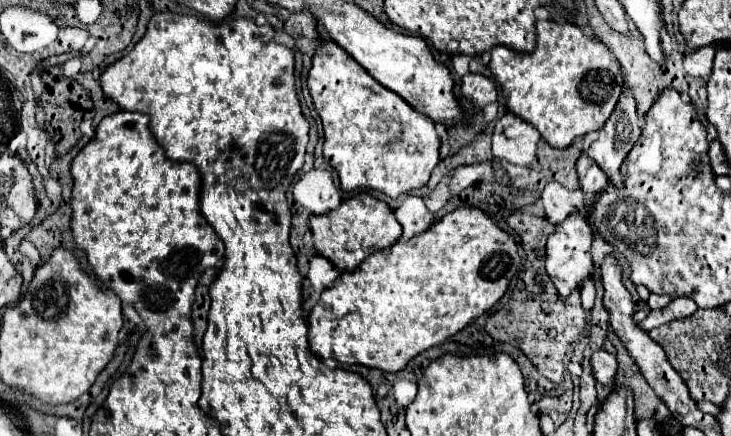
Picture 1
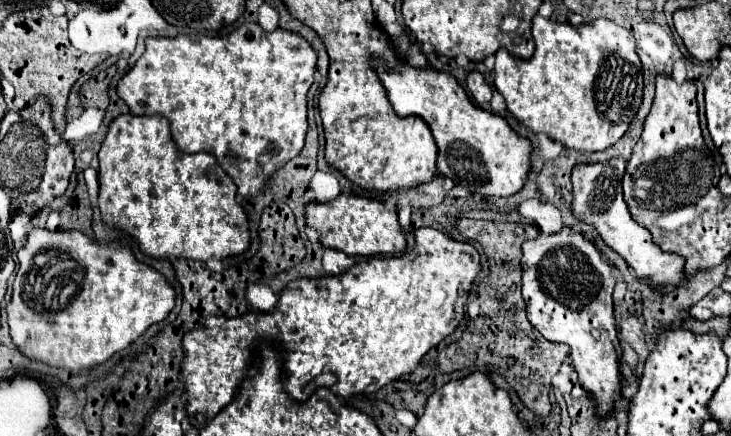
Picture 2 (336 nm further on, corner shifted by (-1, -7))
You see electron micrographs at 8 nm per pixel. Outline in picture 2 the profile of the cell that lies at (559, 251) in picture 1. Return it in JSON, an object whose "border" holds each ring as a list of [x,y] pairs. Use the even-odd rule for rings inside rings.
{"border":[[[570,227],[554,235],[538,235],[536,239],[522,243],[522,297],[526,303],[528,321],[548,341],[566,343],[570,347],[570,359],[584,389],[596,399],[598,415],[606,415],[614,407],[614,397],[620,391],[620,341],[618,327],[612,309],[614,277],[610,265],[602,259],[596,245],[588,243],[582,233],[574,233]]]}

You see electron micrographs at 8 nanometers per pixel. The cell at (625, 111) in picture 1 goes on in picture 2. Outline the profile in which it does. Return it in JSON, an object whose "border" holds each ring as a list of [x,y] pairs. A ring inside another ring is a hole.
{"border":[[[610,159],[606,163],[592,163],[592,165],[576,165],[572,171],[572,185],[574,185],[572,215],[578,221],[594,225],[604,243],[626,261],[636,279],[654,287],[660,285],[670,289],[680,287],[684,279],[684,257],[676,253],[664,253],[658,245],[652,243],[648,229],[644,229],[630,217],[630,211],[622,197],[624,169],[626,169],[624,159]]]}

